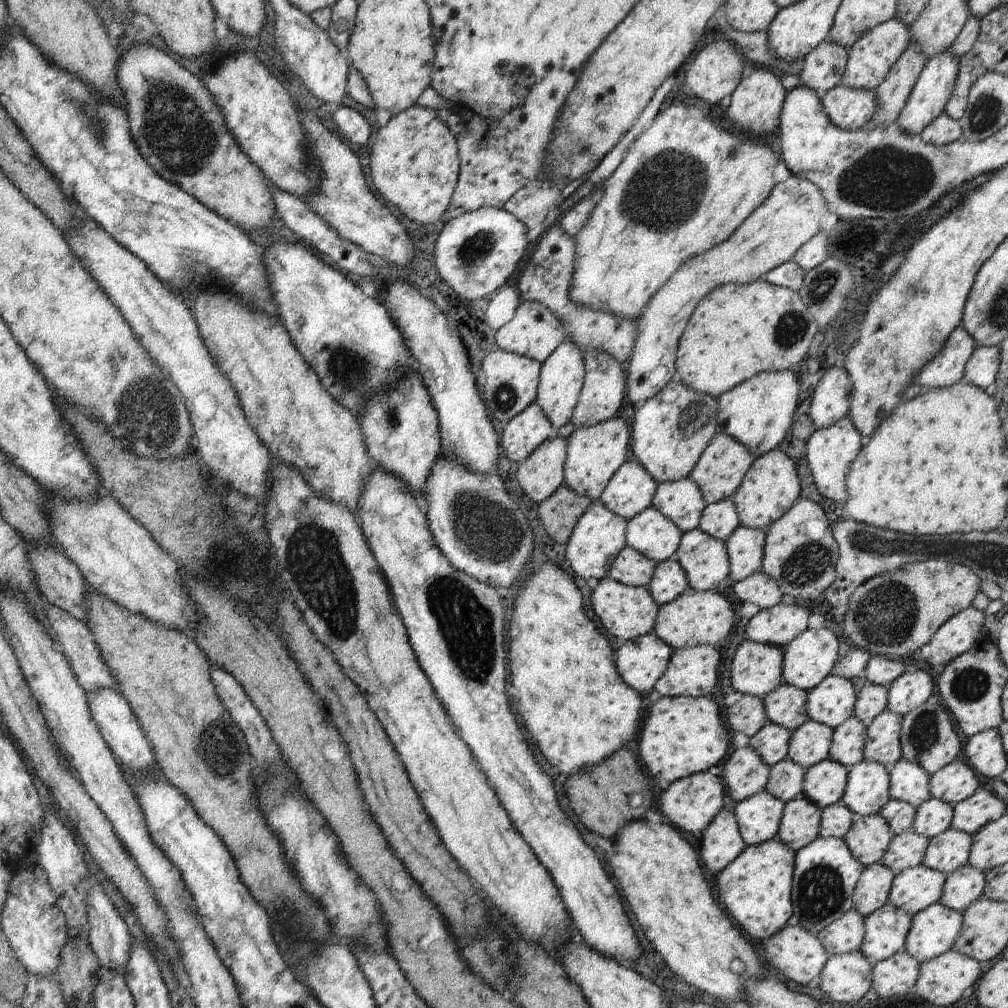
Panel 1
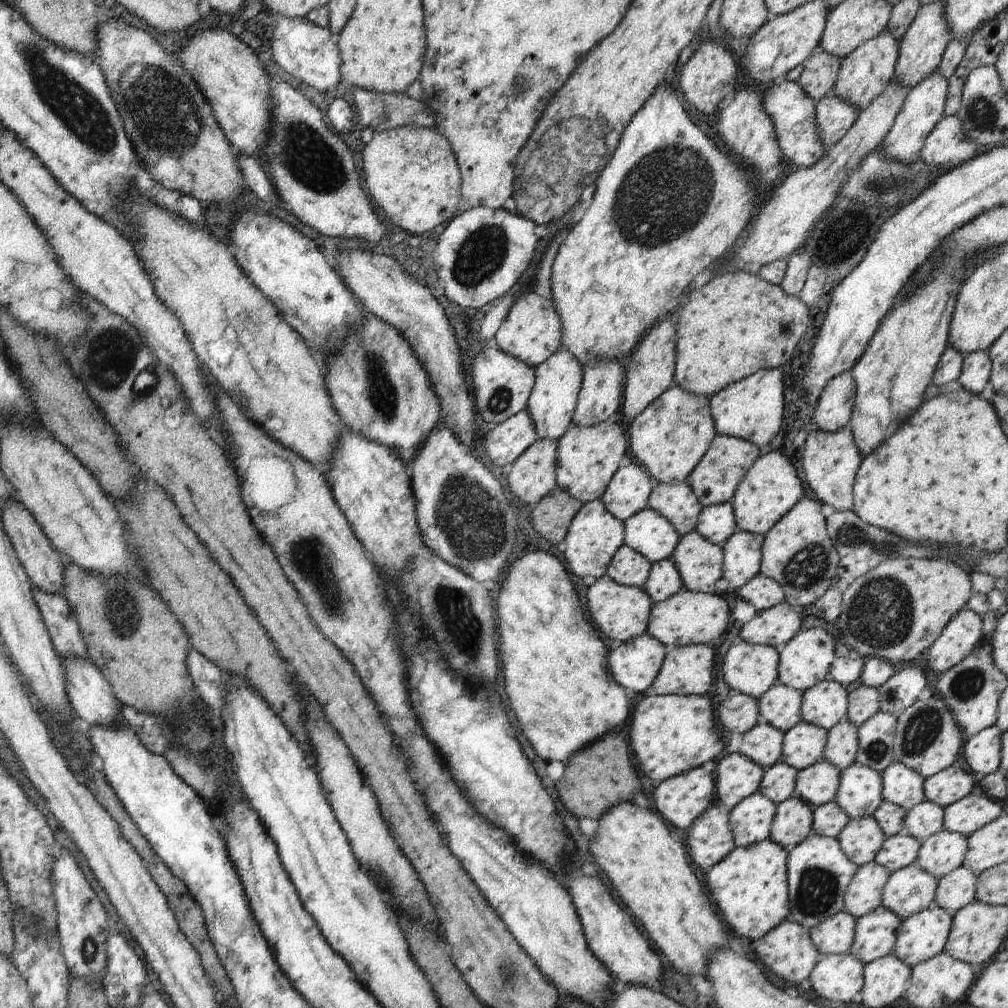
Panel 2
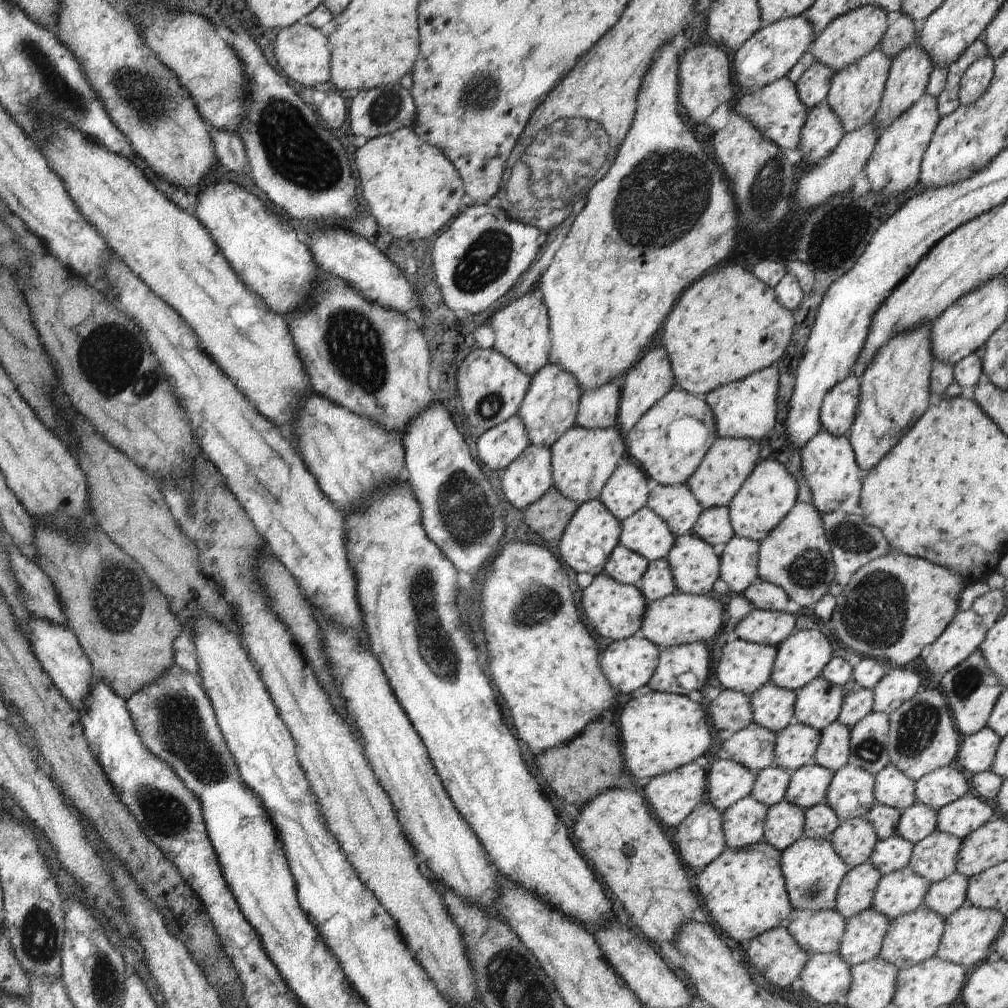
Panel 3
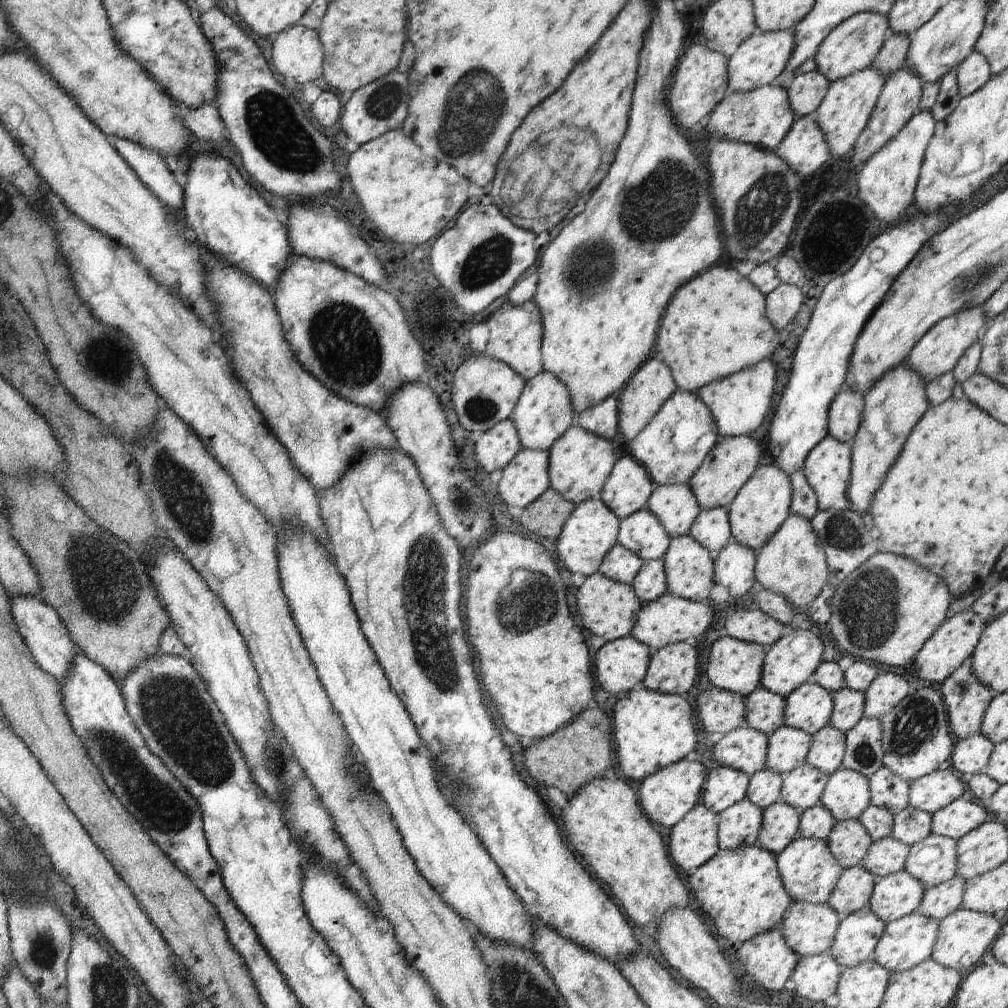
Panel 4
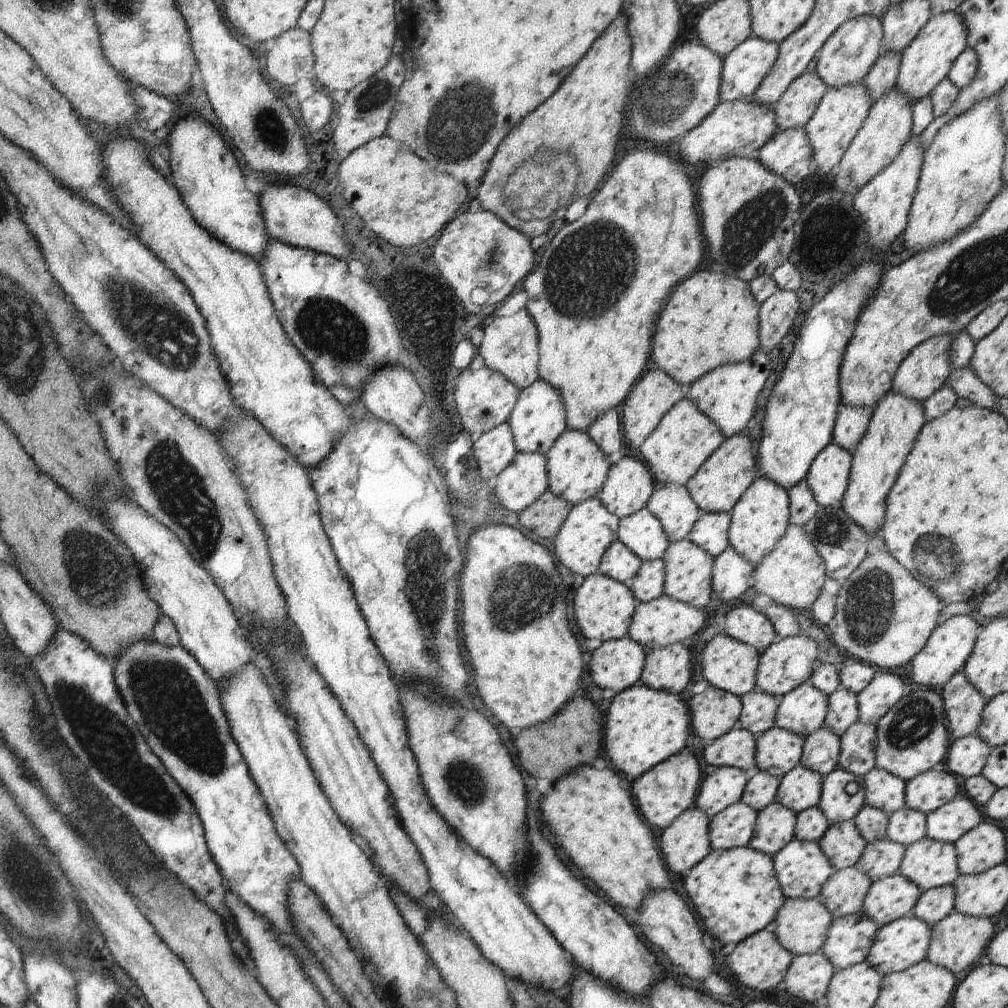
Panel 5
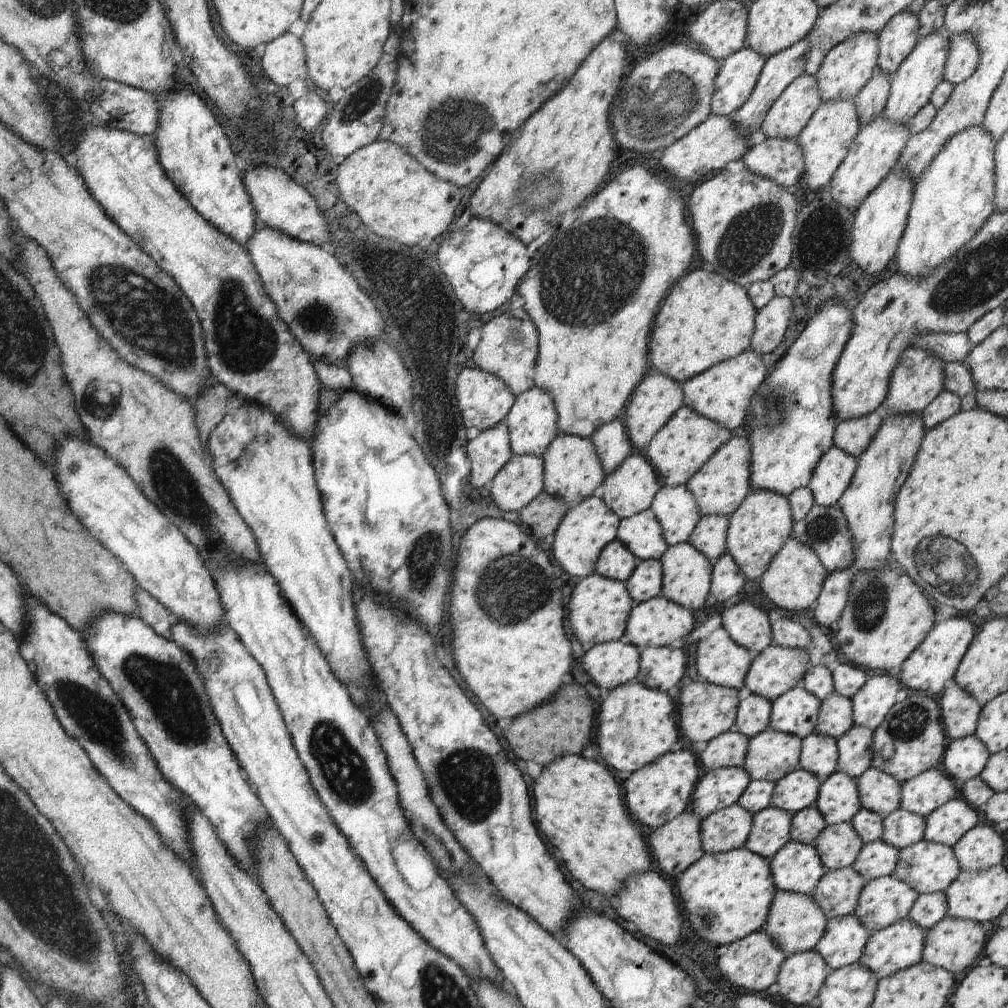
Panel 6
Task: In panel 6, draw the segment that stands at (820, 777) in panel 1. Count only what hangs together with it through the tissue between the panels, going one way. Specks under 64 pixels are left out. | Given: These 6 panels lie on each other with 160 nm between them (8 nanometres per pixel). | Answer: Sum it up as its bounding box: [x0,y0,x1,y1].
[771,769,822,815]

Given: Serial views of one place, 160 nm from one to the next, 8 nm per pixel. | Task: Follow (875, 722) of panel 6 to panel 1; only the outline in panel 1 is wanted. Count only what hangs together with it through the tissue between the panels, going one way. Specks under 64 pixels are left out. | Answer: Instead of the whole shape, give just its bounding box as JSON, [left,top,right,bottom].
[887,668,934,716]

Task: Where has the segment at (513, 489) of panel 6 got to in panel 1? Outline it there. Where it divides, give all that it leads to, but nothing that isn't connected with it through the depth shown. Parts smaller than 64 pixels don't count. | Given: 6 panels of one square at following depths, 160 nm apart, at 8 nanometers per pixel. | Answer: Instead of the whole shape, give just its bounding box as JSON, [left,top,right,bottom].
[516,435,567,503]

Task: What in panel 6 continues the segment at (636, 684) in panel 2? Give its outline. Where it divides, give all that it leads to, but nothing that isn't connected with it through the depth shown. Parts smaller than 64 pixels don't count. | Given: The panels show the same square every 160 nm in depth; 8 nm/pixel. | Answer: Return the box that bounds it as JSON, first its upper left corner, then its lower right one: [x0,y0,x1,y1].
[582,640,641,690]

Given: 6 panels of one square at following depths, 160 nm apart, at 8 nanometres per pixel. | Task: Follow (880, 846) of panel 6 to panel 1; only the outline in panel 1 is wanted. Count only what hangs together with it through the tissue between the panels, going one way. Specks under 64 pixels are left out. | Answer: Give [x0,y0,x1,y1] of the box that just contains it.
[880,830,929,875]

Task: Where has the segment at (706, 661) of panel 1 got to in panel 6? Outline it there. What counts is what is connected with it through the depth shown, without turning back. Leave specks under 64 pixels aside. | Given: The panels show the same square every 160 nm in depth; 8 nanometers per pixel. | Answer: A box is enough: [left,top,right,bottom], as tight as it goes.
[636,647,686,692]

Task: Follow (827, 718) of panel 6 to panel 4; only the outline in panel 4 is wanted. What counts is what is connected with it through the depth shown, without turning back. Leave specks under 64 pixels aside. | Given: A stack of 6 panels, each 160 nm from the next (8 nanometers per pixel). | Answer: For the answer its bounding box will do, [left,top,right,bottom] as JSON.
[829,688,864,732]

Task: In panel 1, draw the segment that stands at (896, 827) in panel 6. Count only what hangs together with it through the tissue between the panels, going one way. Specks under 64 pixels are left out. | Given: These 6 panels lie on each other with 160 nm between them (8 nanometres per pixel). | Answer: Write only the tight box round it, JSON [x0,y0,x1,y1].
[913,797,953,838]

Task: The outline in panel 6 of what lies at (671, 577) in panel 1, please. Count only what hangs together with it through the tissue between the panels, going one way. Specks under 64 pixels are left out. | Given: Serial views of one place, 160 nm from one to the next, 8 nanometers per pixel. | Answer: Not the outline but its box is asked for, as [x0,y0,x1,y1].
[624,559,662,604]

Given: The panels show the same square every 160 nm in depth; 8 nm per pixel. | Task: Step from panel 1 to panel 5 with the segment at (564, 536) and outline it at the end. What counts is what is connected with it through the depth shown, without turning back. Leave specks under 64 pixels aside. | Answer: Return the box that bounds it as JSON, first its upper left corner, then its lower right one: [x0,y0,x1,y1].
[518,490,573,538]

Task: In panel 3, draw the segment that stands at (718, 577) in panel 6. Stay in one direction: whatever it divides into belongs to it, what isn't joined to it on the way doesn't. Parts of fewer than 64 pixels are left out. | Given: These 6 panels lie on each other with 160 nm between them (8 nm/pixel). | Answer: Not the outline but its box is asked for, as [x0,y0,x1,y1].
[719,535,760,594]

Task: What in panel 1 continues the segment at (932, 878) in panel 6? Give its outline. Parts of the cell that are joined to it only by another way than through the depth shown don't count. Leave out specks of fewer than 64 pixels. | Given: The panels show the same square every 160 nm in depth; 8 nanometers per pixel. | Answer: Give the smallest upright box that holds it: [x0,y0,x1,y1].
[921,829,973,876]

